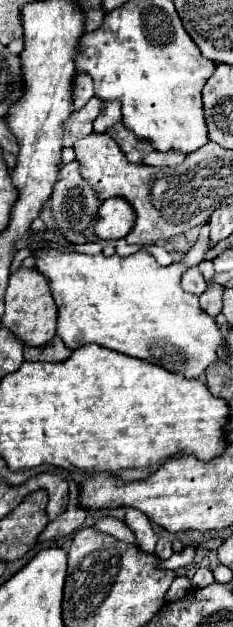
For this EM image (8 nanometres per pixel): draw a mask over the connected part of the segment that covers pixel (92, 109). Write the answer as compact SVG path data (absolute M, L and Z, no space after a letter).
M92 97L86 107L82 107L80 111L74 111L66 123L62 125L62 131L64 131L64 141L62 141L62 147L72 147L72 143L80 137L86 137L92 133L92 123L96 119L96 115L100 113L100 107L102 107L102 99L98 97Z

